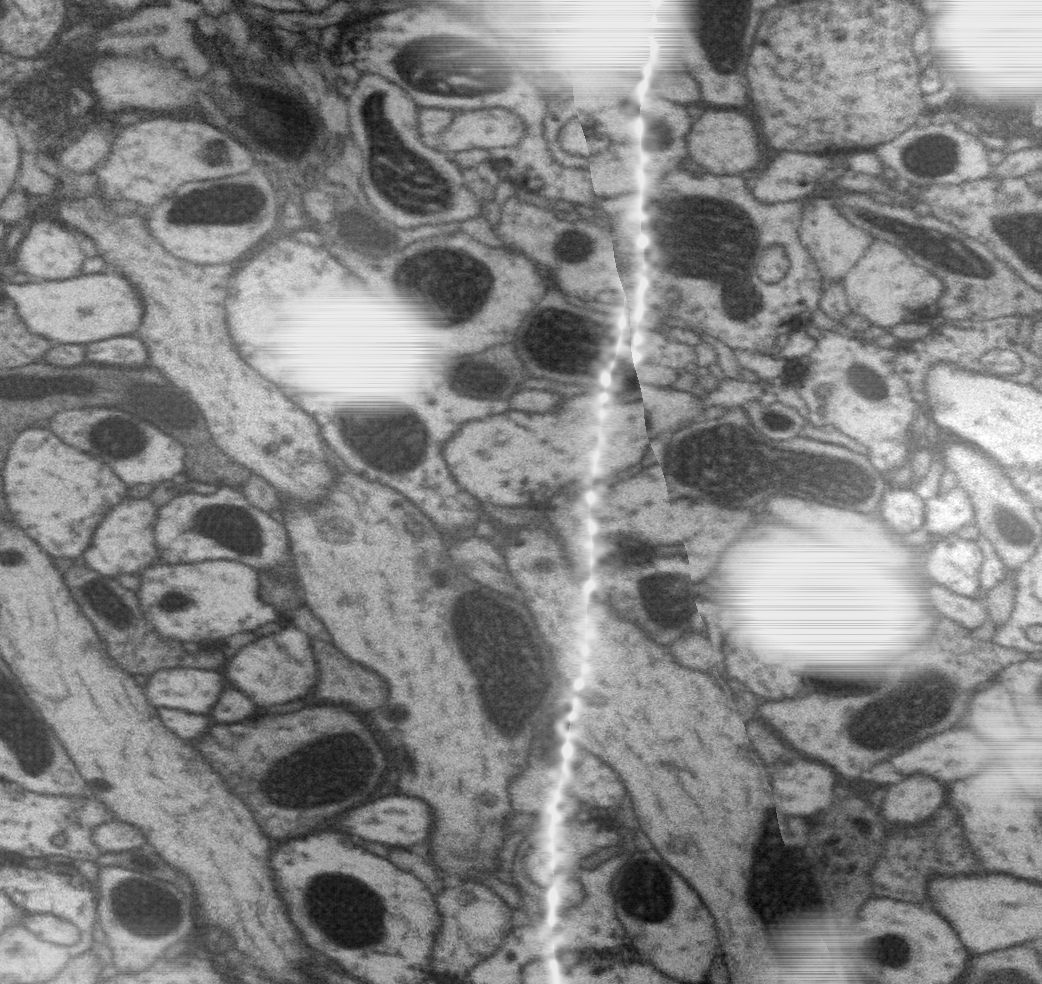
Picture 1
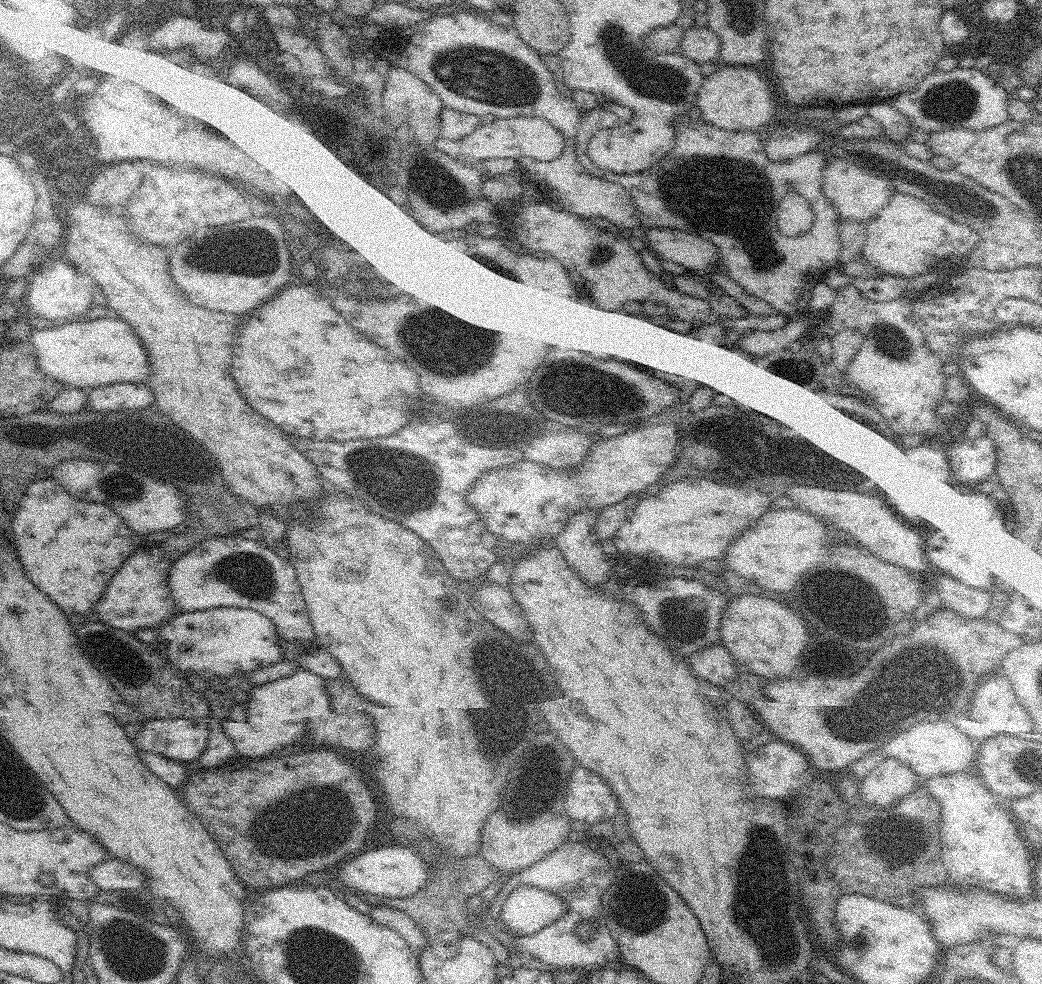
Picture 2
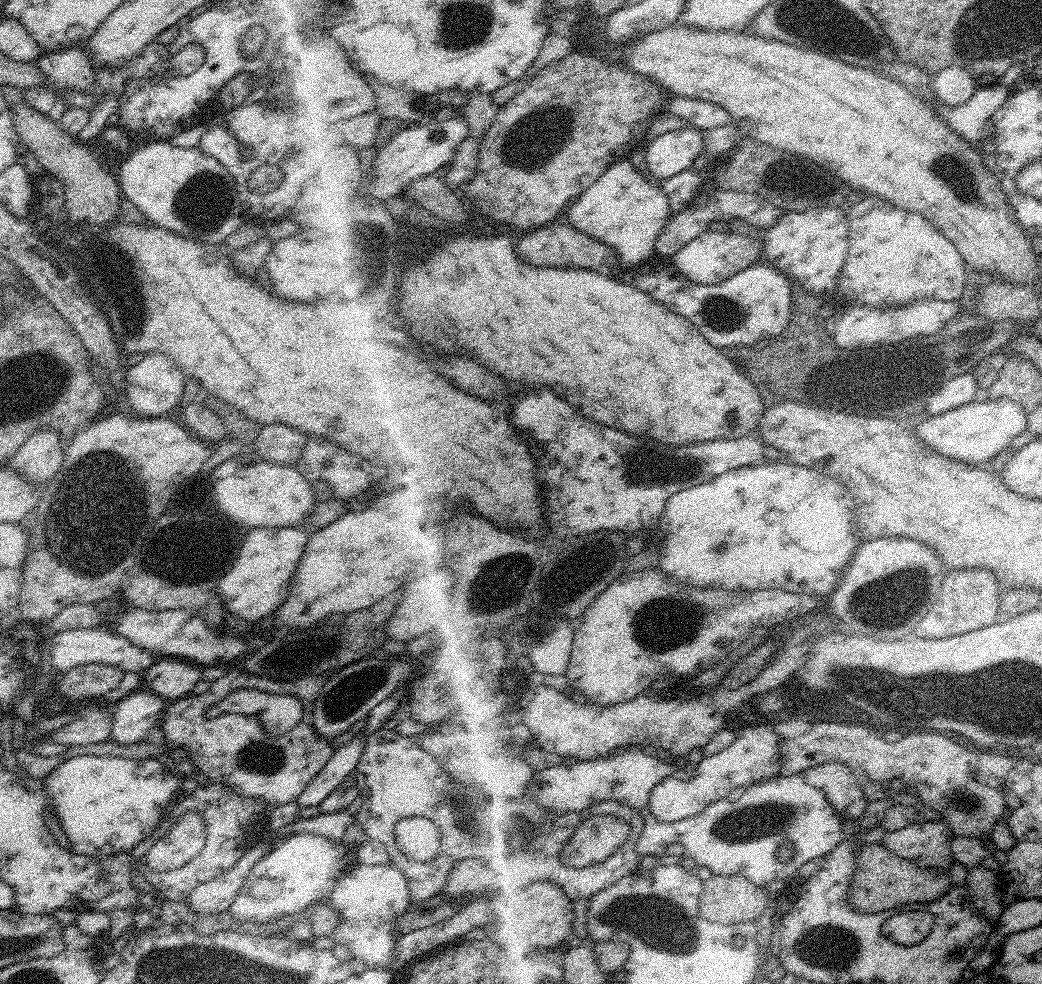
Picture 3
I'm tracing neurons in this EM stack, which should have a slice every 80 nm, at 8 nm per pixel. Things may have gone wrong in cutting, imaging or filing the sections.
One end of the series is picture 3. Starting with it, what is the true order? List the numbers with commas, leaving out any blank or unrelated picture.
3, 2, 1

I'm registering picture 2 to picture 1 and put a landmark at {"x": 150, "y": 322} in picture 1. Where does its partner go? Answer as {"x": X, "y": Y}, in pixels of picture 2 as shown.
{"x": 160, "y": 368}

